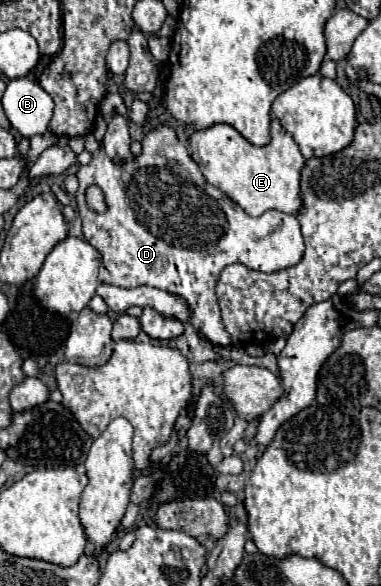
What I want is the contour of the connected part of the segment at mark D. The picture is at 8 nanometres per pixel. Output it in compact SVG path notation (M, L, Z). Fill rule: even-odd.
M160 126L158 130L146 134L146 138L142 140L142 154L126 162L110 160L106 152L100 148L92 154L92 162L88 166L80 166L76 176L80 182L76 200L84 224L84 238L102 254L98 280L122 288L152 286L168 294L180 296L192 312L192 326L216 346L232 344L232 336L224 328L222 312L214 292L214 286L220 278L220 270L224 270L224 266L228 264L240 262L248 268L256 268L260 272L270 274L296 266L302 260L304 240L296 216L278 210L268 210L258 218L248 216L236 202L232 202L226 194L222 196L218 188L210 186L204 180L198 164L190 158L188 148L176 138L176 132L170 126ZM88 186L98 186L104 192L104 200L108 206L106 212L98 214L88 208Z

